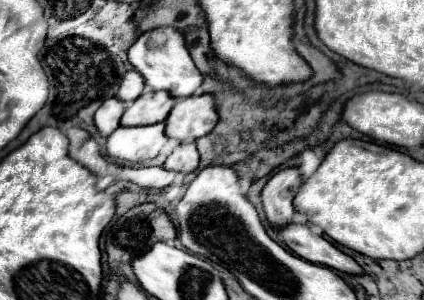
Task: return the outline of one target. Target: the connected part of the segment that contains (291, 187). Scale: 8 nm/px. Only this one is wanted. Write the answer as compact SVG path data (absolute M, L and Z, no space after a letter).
M286 168L276 172L262 190L262 204L266 218L274 230L288 226L294 218L292 200L300 190L300 172L298 168Z

